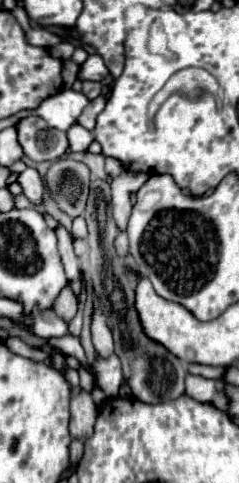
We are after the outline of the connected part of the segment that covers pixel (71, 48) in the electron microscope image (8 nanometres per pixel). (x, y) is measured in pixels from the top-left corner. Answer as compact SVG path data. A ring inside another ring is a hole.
M61 42L48 49L49 53L62 61L70 59L75 51L75 46L69 42Z

